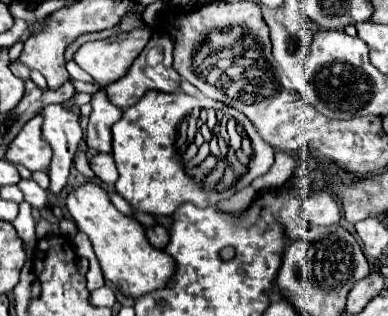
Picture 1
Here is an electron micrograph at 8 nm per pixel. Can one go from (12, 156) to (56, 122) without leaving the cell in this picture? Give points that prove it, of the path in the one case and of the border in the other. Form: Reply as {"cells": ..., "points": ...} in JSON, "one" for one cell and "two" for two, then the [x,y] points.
{"cells":"two","points":[[42,113],[44,117],[44,121],[41,127],[43,137],[48,141],[48,144],[51,146],[52,149],[52,161],[48,172]]}

